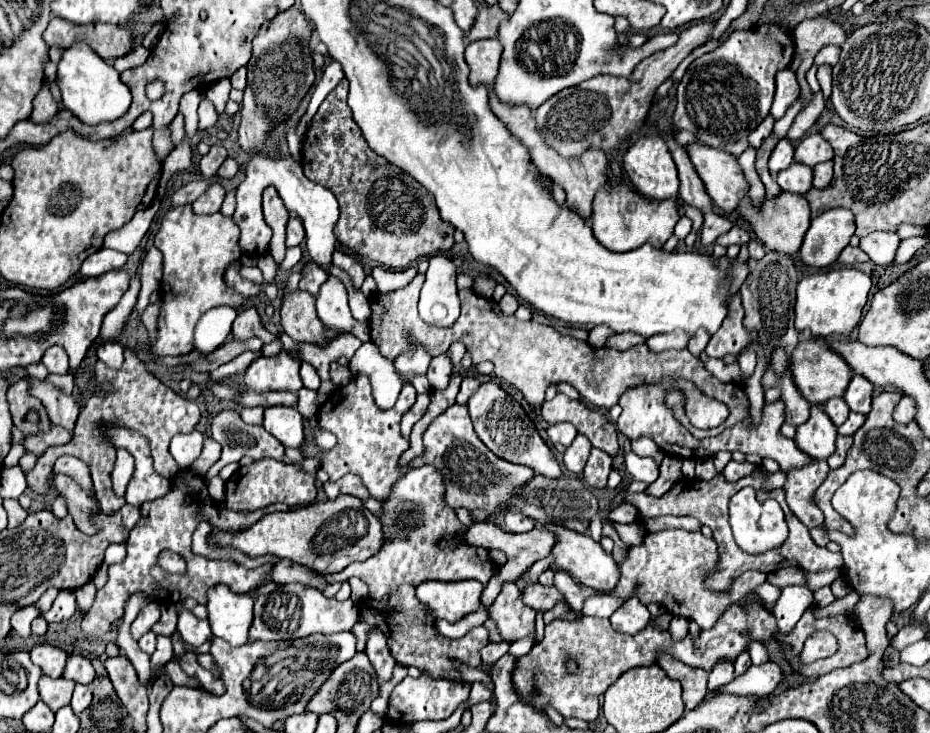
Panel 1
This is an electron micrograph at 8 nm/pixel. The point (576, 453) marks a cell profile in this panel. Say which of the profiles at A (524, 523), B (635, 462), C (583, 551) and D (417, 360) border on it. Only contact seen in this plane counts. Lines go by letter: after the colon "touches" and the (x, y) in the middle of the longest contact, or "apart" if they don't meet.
A: apart
B: apart
C: apart
D: apart

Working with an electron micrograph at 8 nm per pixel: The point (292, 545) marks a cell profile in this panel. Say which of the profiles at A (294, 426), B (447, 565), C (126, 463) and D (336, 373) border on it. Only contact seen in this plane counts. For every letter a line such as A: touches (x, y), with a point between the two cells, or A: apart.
A: apart
B: touches (366, 558)
C: apart
D: apart

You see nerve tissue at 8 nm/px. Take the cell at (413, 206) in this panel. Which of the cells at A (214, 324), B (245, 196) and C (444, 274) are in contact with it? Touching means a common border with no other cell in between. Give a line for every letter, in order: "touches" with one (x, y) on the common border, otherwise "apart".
A: apart
B: touches (331, 192)
C: touches (438, 253)

